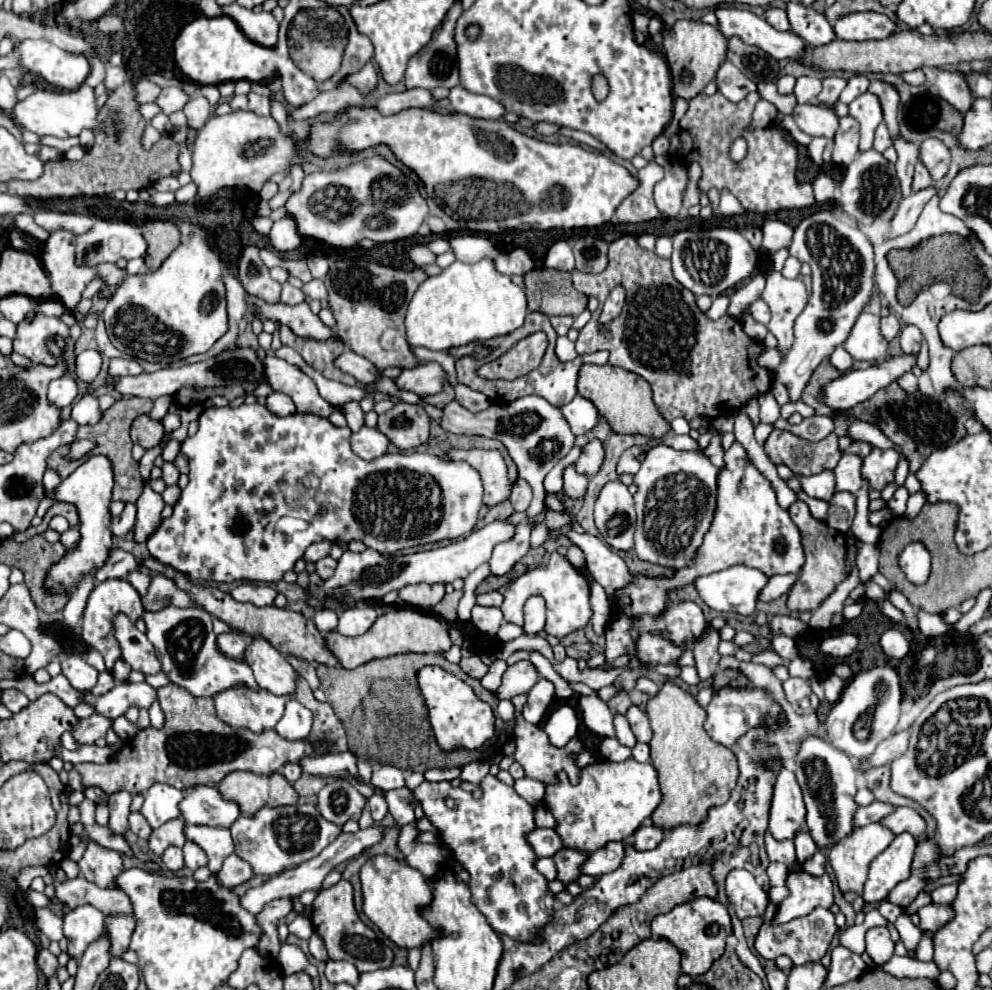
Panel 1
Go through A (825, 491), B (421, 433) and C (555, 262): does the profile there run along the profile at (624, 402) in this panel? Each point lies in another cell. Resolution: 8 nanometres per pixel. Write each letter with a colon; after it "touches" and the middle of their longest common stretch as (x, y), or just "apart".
A: apart
B: apart
C: apart

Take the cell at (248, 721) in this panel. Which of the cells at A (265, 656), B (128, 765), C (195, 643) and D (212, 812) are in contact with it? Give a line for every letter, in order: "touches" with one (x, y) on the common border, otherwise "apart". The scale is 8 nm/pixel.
A: touches (275, 694)
B: touches (236, 726)
C: touches (237, 687)
D: apart

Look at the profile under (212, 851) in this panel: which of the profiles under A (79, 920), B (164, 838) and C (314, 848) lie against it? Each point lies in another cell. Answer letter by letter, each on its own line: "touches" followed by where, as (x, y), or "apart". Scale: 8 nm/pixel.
A: apart
B: touches (185, 832)
C: touches (232, 840)

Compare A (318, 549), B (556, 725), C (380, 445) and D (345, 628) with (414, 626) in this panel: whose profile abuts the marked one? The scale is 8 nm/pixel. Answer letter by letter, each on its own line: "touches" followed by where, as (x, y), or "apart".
A: apart
B: apart
C: apart
D: touches (359, 634)

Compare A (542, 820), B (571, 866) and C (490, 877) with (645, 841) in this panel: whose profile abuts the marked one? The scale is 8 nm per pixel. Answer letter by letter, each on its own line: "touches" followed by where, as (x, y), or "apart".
A: apart
B: apart
C: apart

